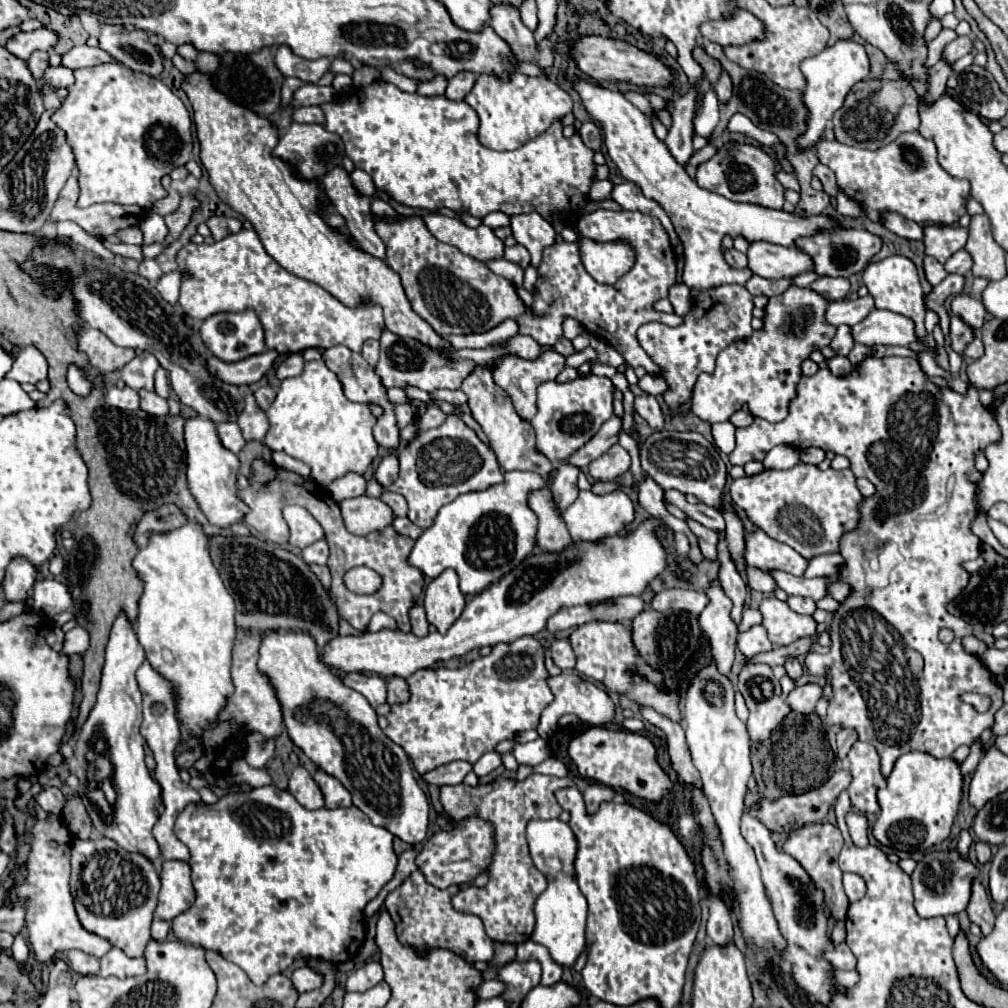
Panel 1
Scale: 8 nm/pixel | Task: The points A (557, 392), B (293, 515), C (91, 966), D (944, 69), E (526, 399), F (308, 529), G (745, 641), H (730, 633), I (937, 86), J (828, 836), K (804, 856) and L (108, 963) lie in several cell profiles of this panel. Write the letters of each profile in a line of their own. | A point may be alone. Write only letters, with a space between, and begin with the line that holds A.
A
B F
C
D I
E
G
H
J K
L

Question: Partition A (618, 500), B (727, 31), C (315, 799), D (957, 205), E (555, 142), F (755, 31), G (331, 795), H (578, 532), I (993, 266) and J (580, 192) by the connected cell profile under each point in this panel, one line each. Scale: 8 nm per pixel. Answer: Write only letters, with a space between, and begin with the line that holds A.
A H
B F
C
D
E J
G
I

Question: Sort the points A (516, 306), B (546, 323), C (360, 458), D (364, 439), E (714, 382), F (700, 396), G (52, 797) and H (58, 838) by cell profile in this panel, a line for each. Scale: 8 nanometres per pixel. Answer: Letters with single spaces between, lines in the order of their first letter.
A
B
C D
E F
G
H

